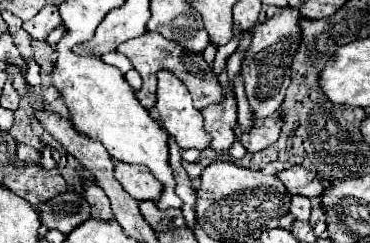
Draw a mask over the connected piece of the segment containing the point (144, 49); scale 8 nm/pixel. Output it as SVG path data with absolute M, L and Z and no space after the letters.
M145 31L141 37L135 37L135 39L129 39L125 41L123 45L119 45L117 49L119 53L127 55L133 63L133 67L141 73L143 77L143 87L137 91L137 97L141 101L143 107L152 109L156 105L156 85L157 85L157 71L159 69L169 69L173 71L191 91L193 95L193 105L195 109L205 109L207 105L215 105L219 101L223 101L223 87L219 85L217 77L211 73L211 67L205 63L203 55L193 55L185 49L181 49L177 43L161 37L159 33L151 33L151 31Z

